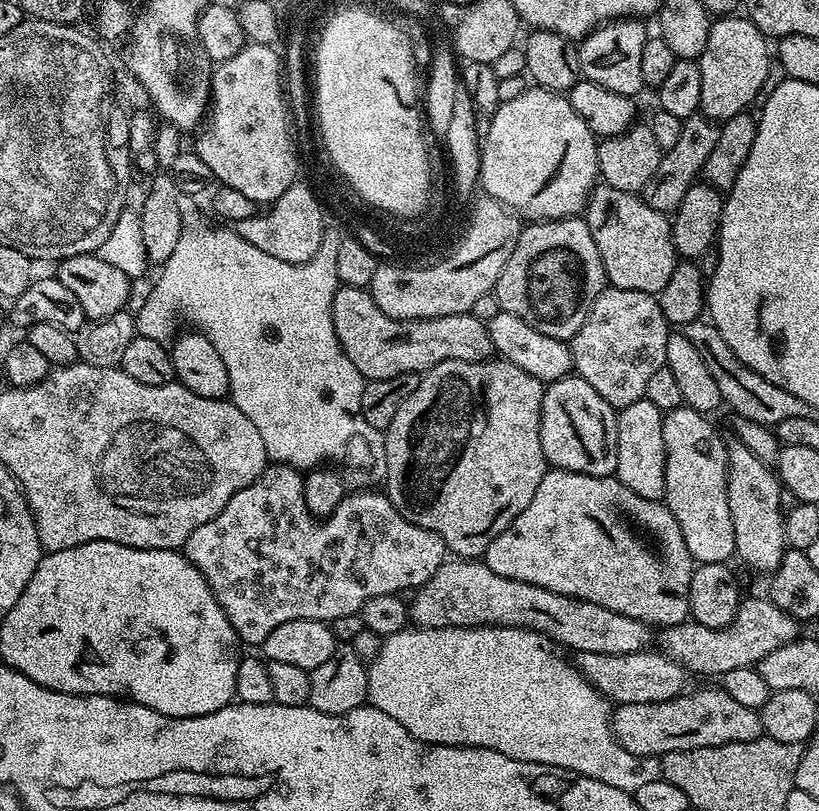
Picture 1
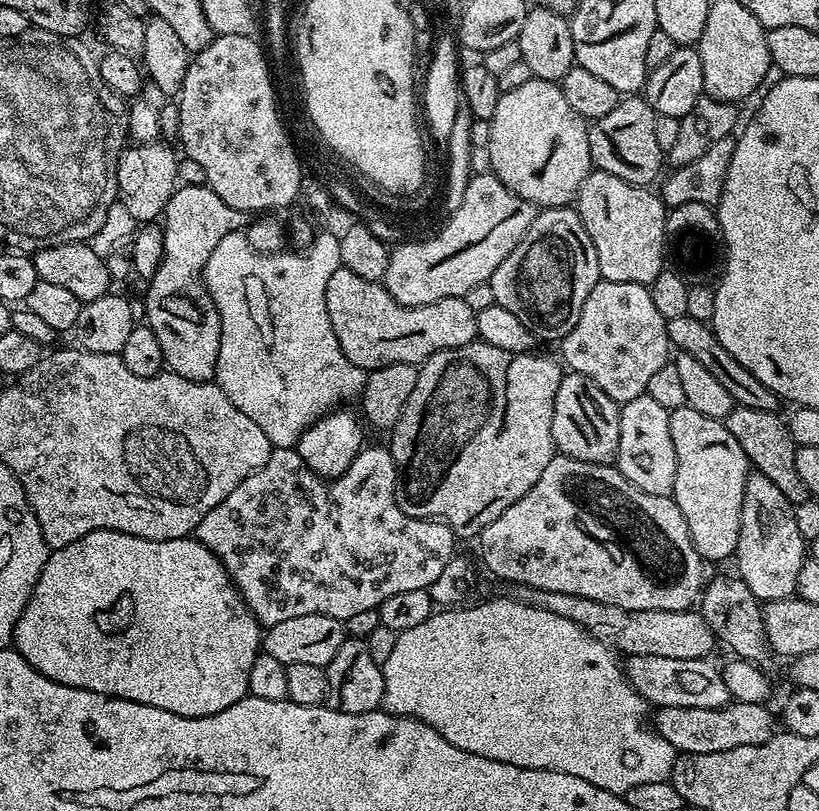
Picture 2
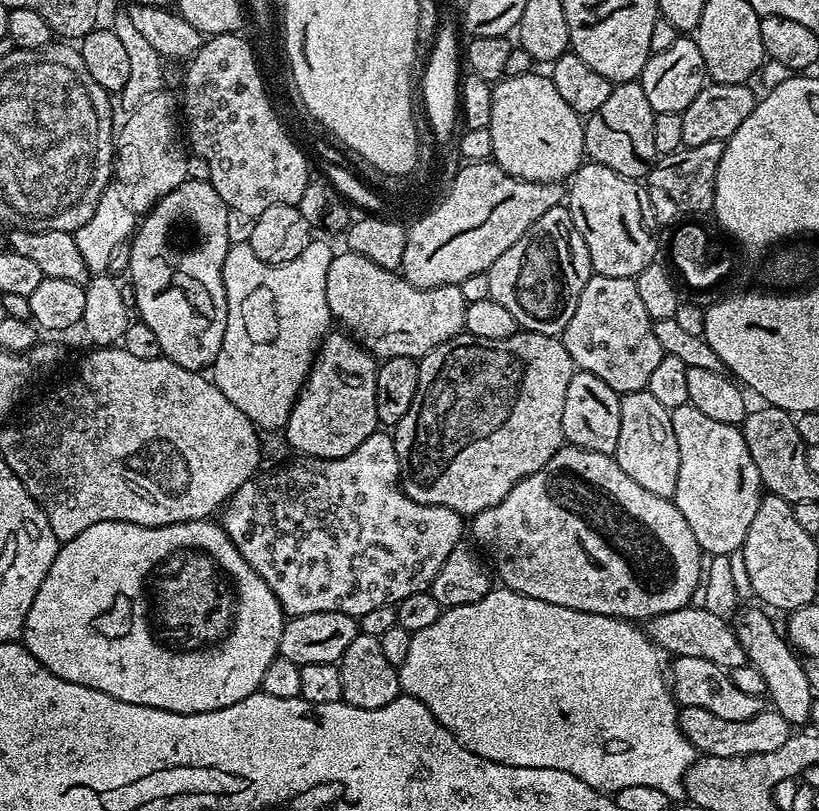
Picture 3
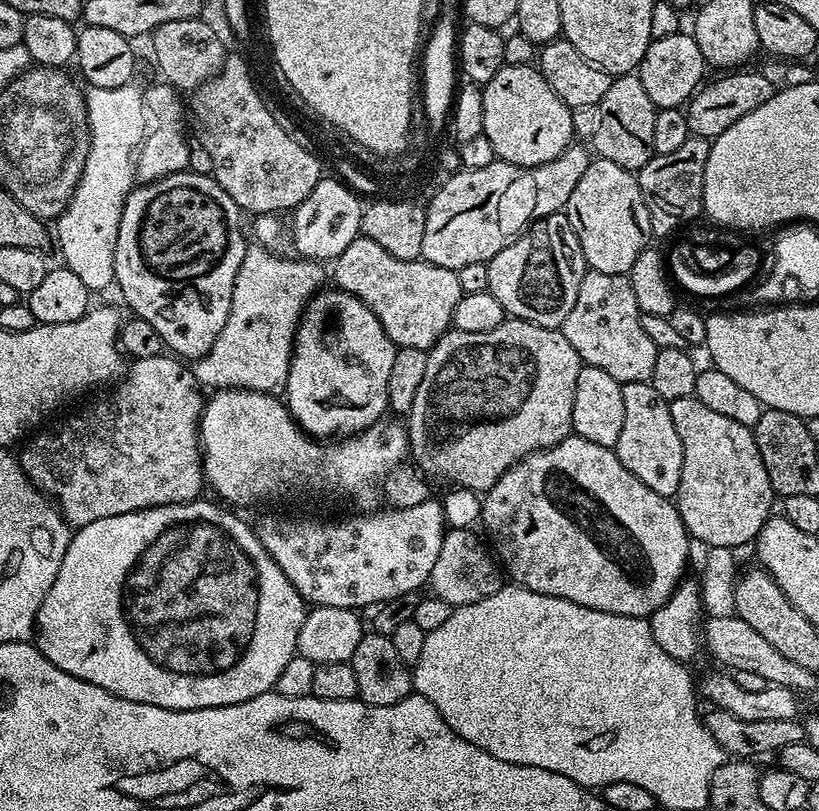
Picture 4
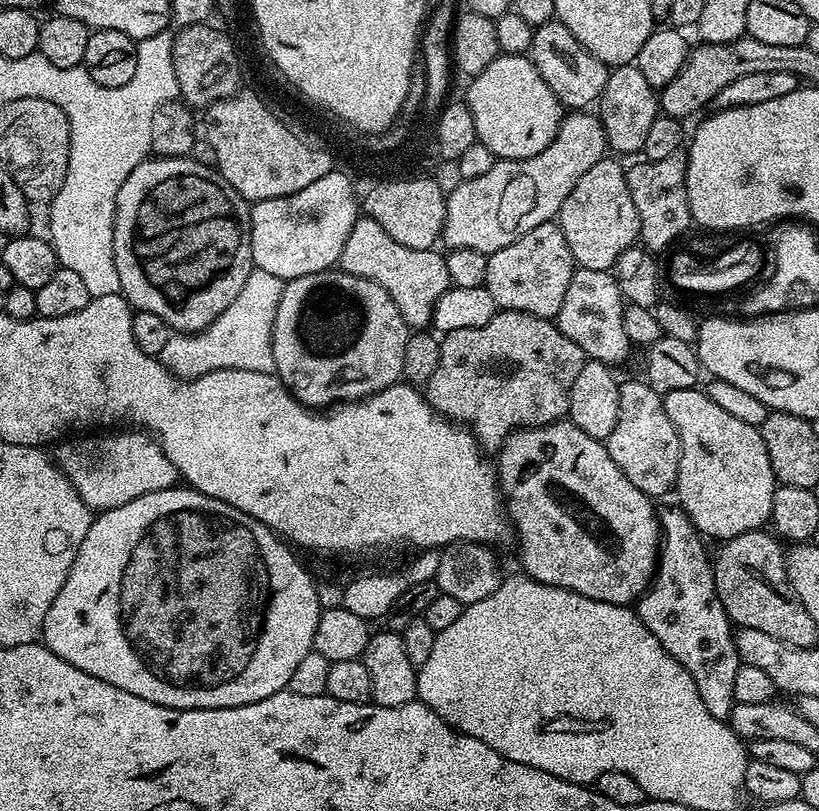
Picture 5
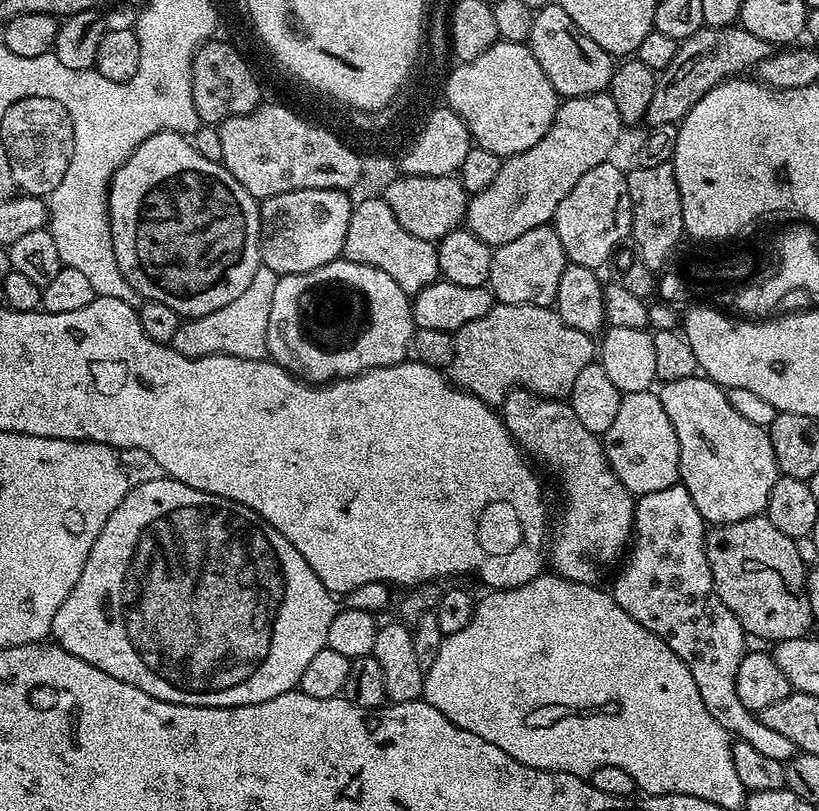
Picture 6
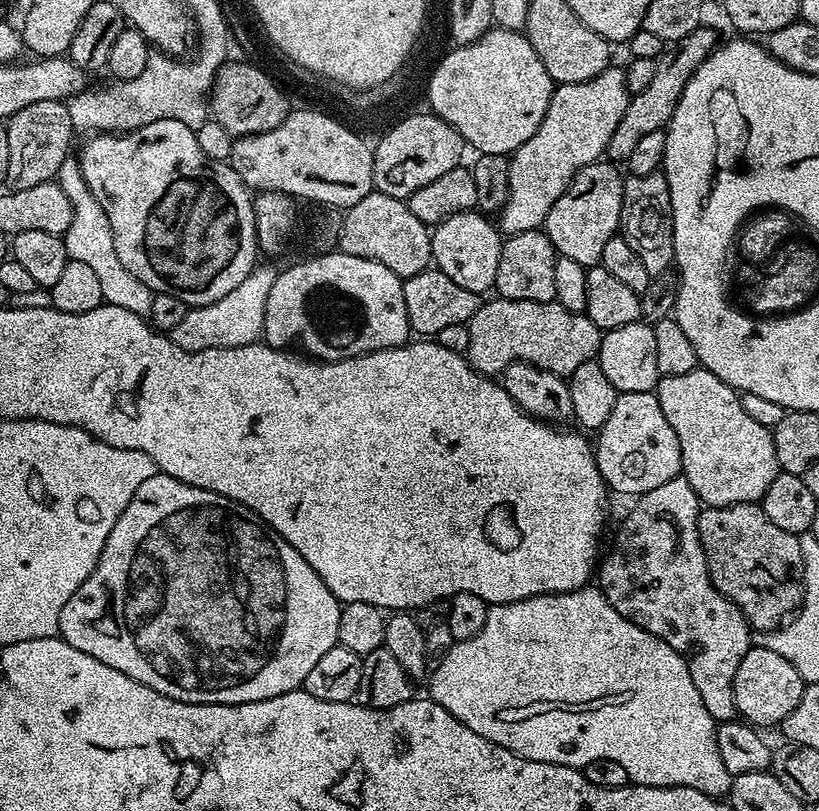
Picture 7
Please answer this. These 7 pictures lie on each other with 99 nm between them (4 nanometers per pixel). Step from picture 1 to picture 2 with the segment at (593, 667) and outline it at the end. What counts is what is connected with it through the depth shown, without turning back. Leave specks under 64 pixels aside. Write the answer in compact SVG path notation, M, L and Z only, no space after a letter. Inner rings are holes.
M629 656L626 660L626 675L645 704L656 708L697 708L714 710L724 708L732 700L722 674L711 659L654 658L653 656Z

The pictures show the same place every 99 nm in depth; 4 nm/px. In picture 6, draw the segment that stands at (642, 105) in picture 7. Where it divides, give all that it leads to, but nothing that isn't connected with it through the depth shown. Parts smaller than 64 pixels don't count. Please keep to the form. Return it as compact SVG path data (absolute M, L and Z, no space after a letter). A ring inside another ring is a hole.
M727 24L725 28L702 27L690 38L679 41L674 58L670 58L670 66L659 69L654 94L650 97L650 106L646 106L643 123L648 128L663 124L679 125L684 115L705 96L714 86L723 80L739 77L747 70L755 69L758 62L772 55L774 46L770 42L762 42L750 30L736 24Z

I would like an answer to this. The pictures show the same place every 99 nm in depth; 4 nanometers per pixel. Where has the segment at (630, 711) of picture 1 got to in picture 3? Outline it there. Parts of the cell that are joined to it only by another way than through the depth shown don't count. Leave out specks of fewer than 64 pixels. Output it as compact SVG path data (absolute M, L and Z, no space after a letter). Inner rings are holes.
M698 706L680 708L679 713L682 734L686 734L697 753L718 758L770 754L770 750L778 750L778 746L783 746L794 732L793 725L788 724L786 718L775 710L759 712L754 718L746 718L746 722L730 722L710 714L710 710L698 710Z

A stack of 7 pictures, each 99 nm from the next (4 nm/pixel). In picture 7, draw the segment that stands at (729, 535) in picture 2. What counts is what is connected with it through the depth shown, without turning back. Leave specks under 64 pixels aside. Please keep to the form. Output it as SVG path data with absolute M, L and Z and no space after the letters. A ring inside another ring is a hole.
M699 366L690 370L690 374L660 376L654 391L658 398L658 406L662 406L662 414L666 414L670 426L674 426L674 434L678 434L682 450L680 471L686 482L690 482L701 505L721 508L760 501L766 494L766 489L770 487L770 482L774 482L776 473L781 469L778 458L775 457L771 431L762 426L762 422L754 422L754 418L750 418L750 414L742 410L740 393L726 382L722 382L722 378Z

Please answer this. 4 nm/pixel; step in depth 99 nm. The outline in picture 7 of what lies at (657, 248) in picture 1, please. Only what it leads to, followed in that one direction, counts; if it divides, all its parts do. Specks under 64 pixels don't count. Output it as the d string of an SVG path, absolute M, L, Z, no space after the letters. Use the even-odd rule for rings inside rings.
M597 162L586 166L570 182L570 186L550 206L542 230L556 247L557 253L585 266L599 265L602 250L612 236L617 235L622 214L622 190L624 176L612 162Z

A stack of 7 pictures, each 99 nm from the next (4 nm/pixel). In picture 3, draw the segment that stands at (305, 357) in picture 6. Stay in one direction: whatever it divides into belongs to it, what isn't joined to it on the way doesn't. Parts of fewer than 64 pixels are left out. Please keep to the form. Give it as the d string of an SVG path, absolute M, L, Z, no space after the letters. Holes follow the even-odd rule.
M329 331L320 344L320 351L312 361L312 368L308 372L303 390L294 402L292 412L288 416L288 423L282 429L282 435L288 439L289 446L296 451L293 453L312 460L346 458L346 454L358 450L358 446L362 446L362 442L366 442L366 438L370 438L370 434L378 430L380 419L376 405L377 367L377 357L357 344L347 332Z

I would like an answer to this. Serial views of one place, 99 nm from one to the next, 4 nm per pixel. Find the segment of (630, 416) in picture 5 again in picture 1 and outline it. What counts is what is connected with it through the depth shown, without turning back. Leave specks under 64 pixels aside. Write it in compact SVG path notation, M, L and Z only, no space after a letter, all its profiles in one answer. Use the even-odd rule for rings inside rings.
M646 399L630 402L630 406L619 409L616 417L616 425L618 426L618 466L614 475L617 480L621 480L623 484L630 486L630 490L634 490L634 494L638 494L638 498L658 501L664 499L664 491L666 490L666 446L662 442L663 421L664 413L658 410L658 406L654 406L654 402Z

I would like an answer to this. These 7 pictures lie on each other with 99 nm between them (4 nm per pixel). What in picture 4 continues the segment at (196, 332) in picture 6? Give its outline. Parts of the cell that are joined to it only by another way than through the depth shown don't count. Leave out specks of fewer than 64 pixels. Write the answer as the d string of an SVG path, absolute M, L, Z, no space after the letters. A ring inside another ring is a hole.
M249 246L242 266L238 266L226 326L222 326L222 334L218 334L214 346L194 364L196 382L205 389L245 388L283 393L296 322L304 312L305 303L321 291L326 272L319 263L303 258L283 260L270 253L267 247Z

